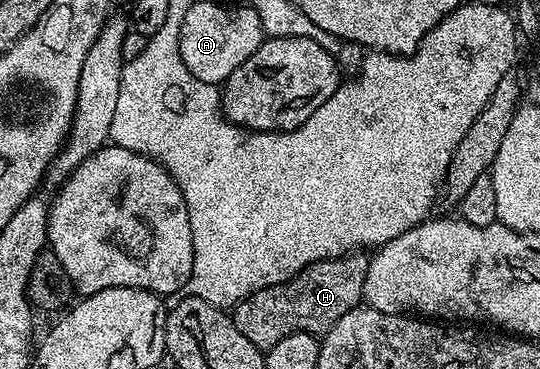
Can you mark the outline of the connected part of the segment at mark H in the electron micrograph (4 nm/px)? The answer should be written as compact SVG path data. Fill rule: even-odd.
M363 253L337 255L319 259L292 279L284 283L269 285L257 293L242 299L233 308L233 318L237 329L258 351L266 352L289 337L289 333L309 333L316 337L327 334L349 309L363 303L363 286L367 272L368 256Z

